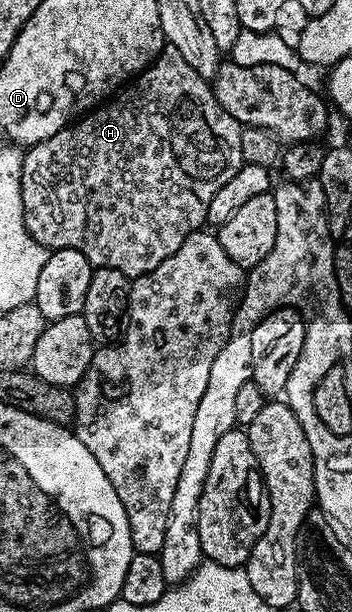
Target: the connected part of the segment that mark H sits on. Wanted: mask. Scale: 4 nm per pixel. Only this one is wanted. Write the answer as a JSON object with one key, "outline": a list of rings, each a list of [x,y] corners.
{"outline":[[[165,44],[155,61],[111,100],[23,154],[20,186],[26,231],[49,251],[82,251],[97,269],[113,268],[129,279],[146,275],[207,222],[210,199],[244,164],[241,128],[218,103],[213,86],[186,63],[177,47]]]}

